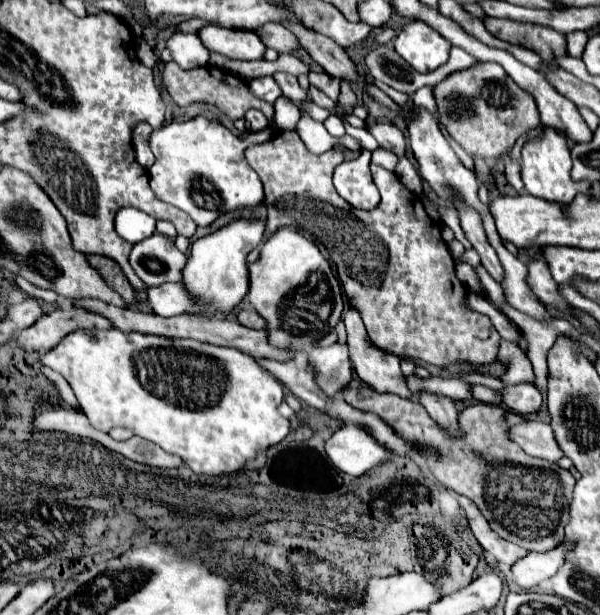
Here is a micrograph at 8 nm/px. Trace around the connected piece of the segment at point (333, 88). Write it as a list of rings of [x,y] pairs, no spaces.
[[[311,72],[311,74],[309,74],[309,84],[315,86],[315,88],[319,88],[319,90],[325,92],[331,100],[337,102],[337,96],[339,96],[339,80],[337,80],[337,78],[333,78],[333,76],[325,74],[325,72],[321,72],[321,74]]]

